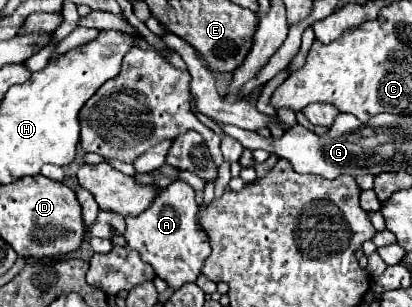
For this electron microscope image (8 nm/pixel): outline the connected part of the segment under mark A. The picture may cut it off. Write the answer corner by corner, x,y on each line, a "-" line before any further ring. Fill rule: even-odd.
175,180
169,186
155,190
159,190
159,194
155,196
155,202
151,202
151,208
143,210
143,214
125,218
125,240
127,246
137,250
141,258
153,266
159,278
167,280
167,284
177,290
185,282
195,282
201,274
203,262
211,254
211,246
205,230
199,226
199,204
195,202
195,190
183,180

